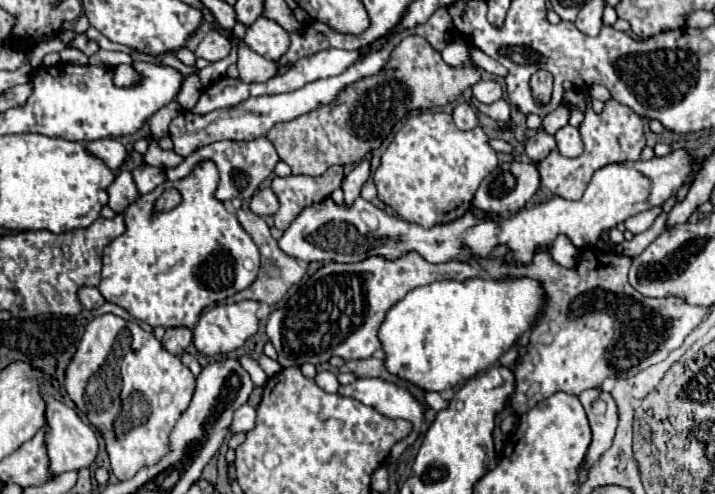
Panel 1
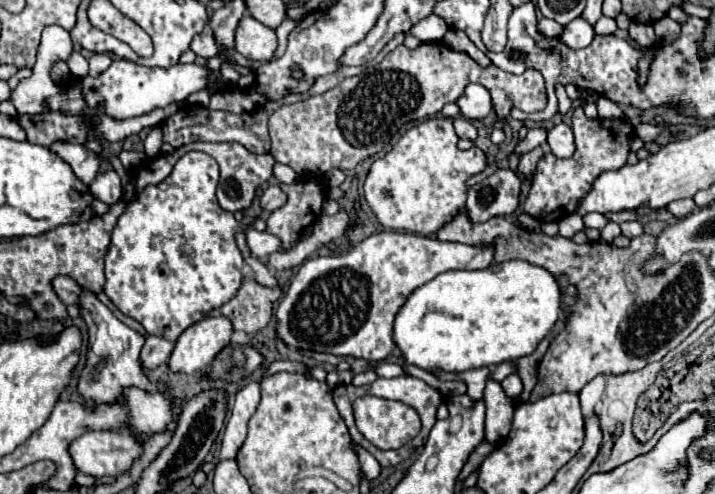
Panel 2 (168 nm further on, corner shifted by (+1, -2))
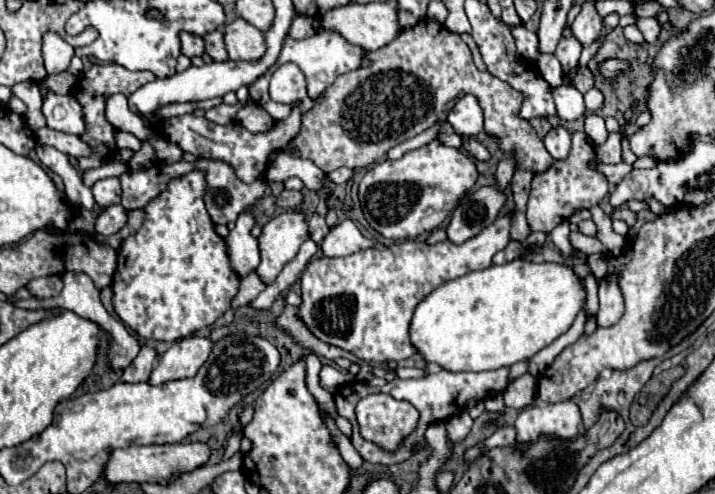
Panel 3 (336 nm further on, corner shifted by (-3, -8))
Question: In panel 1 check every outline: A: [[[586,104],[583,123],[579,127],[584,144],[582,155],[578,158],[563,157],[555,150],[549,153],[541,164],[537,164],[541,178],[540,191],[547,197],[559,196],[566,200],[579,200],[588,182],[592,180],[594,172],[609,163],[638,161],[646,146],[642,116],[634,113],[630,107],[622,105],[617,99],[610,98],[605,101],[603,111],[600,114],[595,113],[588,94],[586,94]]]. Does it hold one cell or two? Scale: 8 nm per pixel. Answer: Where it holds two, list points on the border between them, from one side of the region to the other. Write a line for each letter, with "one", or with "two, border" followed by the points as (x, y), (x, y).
A: one

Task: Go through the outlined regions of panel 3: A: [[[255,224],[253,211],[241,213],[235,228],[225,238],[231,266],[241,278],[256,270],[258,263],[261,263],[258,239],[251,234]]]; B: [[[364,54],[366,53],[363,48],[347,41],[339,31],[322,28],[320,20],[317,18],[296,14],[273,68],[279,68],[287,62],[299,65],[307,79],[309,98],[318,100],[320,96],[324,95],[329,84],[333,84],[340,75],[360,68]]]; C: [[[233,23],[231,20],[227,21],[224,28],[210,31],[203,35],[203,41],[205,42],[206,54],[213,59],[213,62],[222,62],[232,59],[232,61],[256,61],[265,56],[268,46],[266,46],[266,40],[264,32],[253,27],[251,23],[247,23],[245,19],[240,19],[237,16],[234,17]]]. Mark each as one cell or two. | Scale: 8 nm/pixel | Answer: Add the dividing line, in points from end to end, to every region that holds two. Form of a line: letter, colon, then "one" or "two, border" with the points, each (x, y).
A: one
B: two, border (321, 28), (313, 34), (300, 39), (288, 34)
C: two, border (223, 29), (225, 50), (229, 58)

